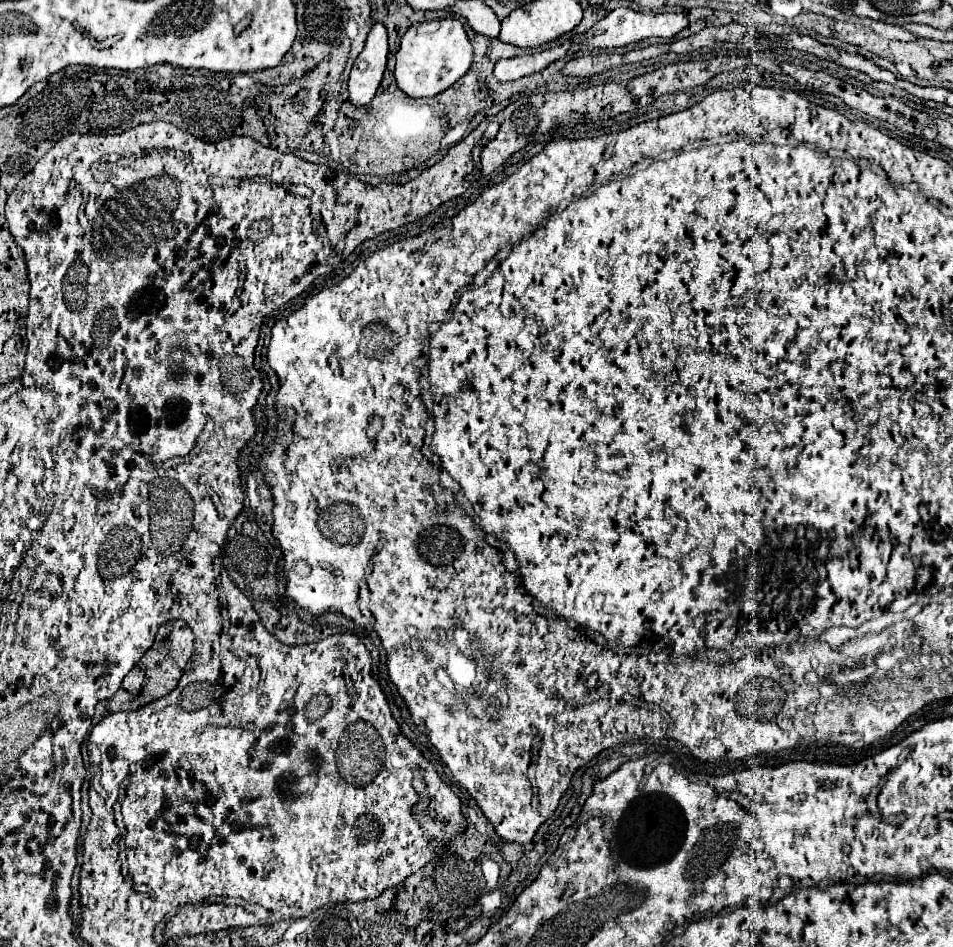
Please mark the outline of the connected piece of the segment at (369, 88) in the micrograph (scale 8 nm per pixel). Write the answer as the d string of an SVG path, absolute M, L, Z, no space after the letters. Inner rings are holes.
M374 24L364 50L354 60L348 80L348 102L366 106L372 102L388 60L388 32L384 24Z

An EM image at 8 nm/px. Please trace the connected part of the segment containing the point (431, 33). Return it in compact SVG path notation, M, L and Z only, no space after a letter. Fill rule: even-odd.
M456 18L446 20L426 20L412 24L400 40L396 52L396 82L402 92L410 98L428 98L450 88L458 78L462 78L472 64L472 44L464 32L464 26Z

